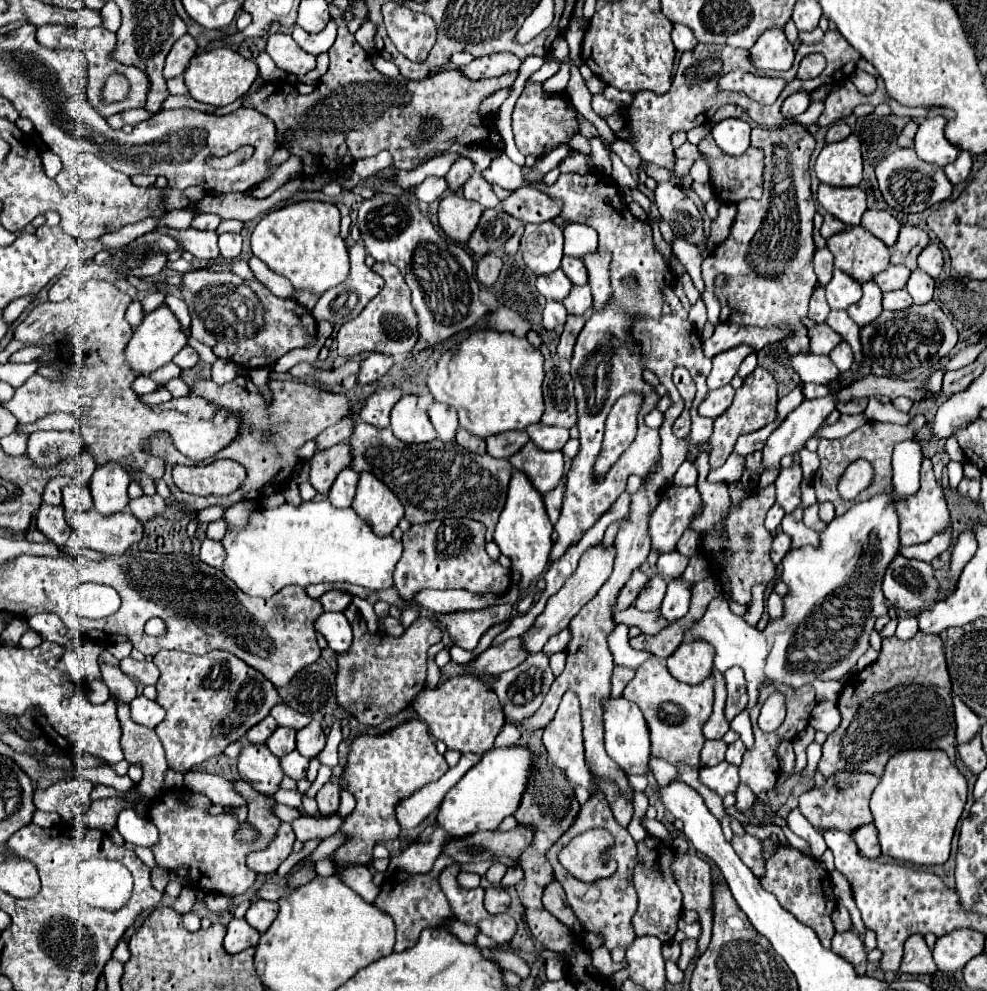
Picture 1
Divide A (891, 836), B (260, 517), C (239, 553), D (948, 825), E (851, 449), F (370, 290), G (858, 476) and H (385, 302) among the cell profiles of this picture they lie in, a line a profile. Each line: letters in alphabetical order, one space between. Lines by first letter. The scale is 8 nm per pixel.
A D
B C
E
F
G
H

